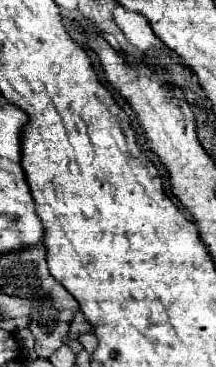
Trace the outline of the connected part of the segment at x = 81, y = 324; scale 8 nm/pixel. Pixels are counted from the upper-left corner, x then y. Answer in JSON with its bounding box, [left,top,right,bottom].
[68,312,92,338]

